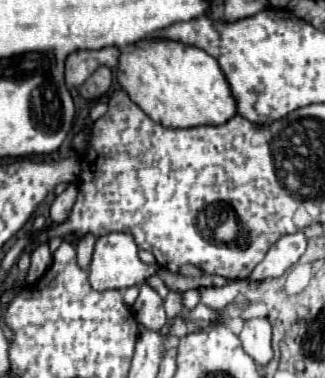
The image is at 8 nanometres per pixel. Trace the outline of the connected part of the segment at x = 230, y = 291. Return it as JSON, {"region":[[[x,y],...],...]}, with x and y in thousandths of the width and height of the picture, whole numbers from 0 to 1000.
{"region":[[[720,743],[695,759],[615,759],[615,802],[652,812],[652,817],[689,817],[745,759],[757,759],[763,743]]]}

